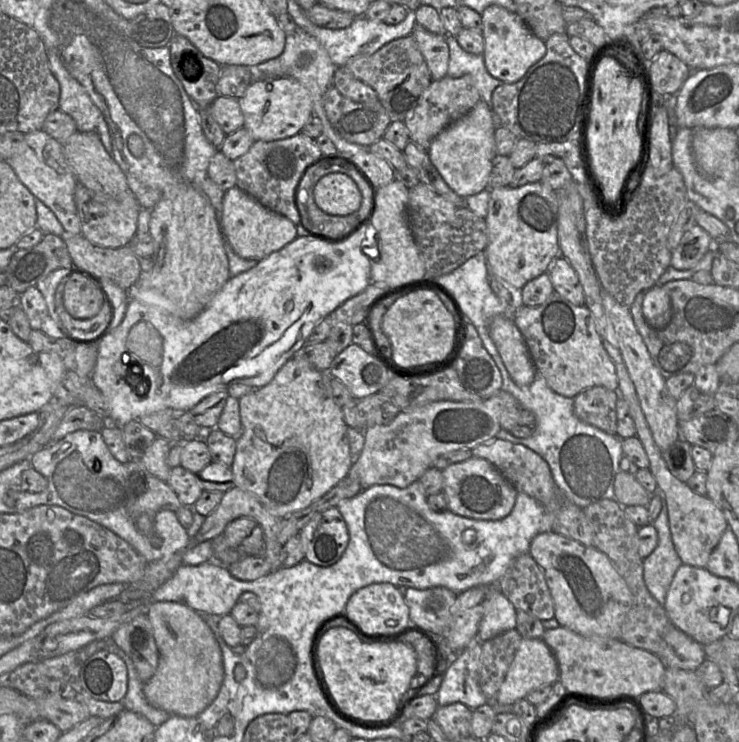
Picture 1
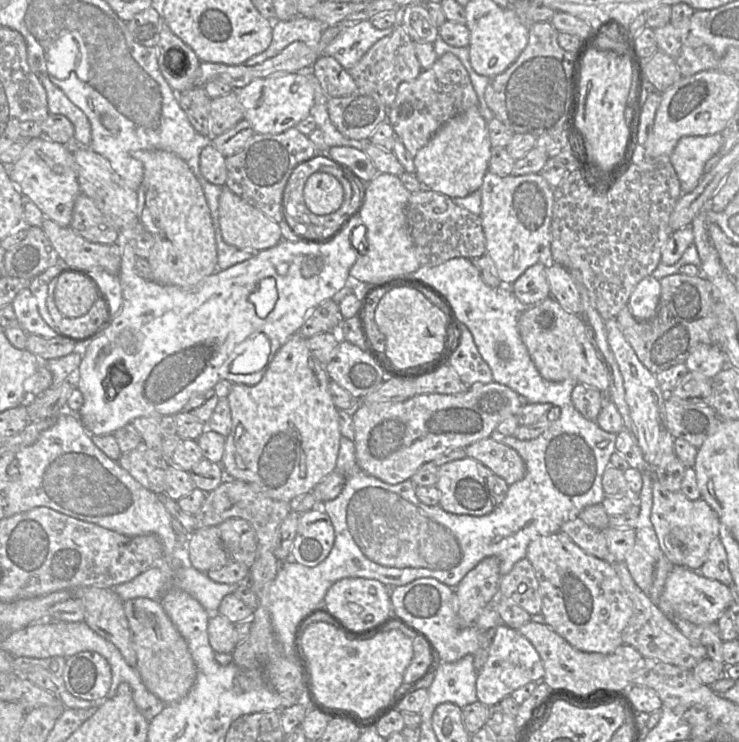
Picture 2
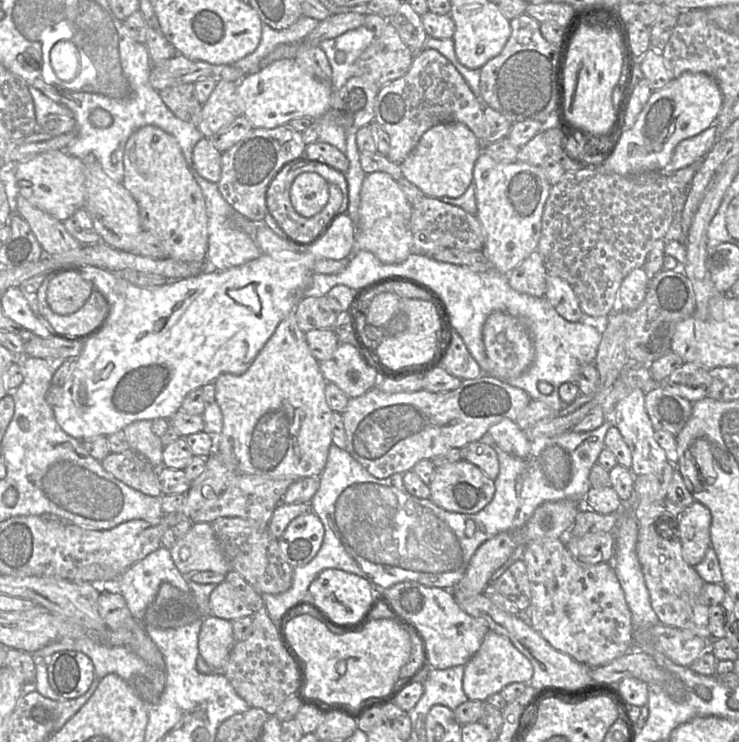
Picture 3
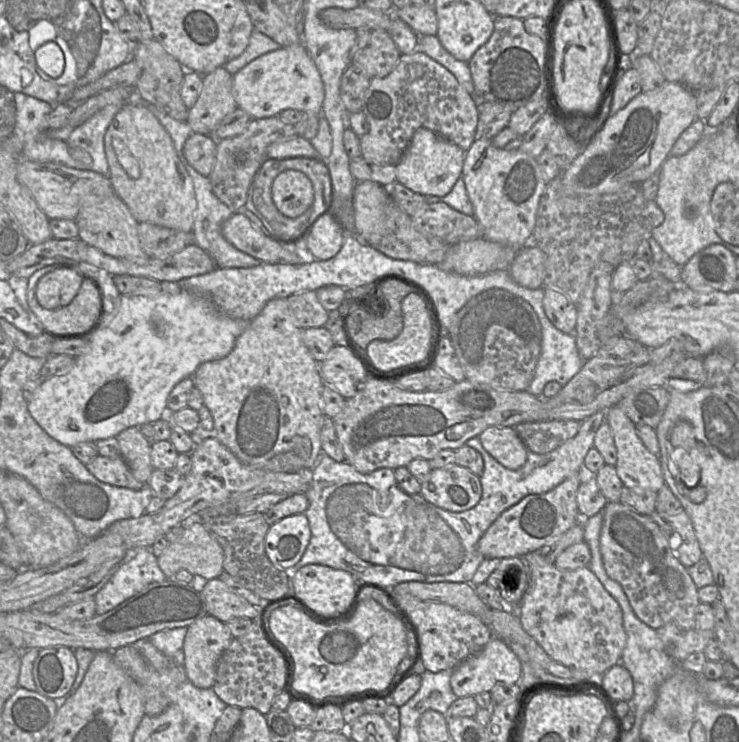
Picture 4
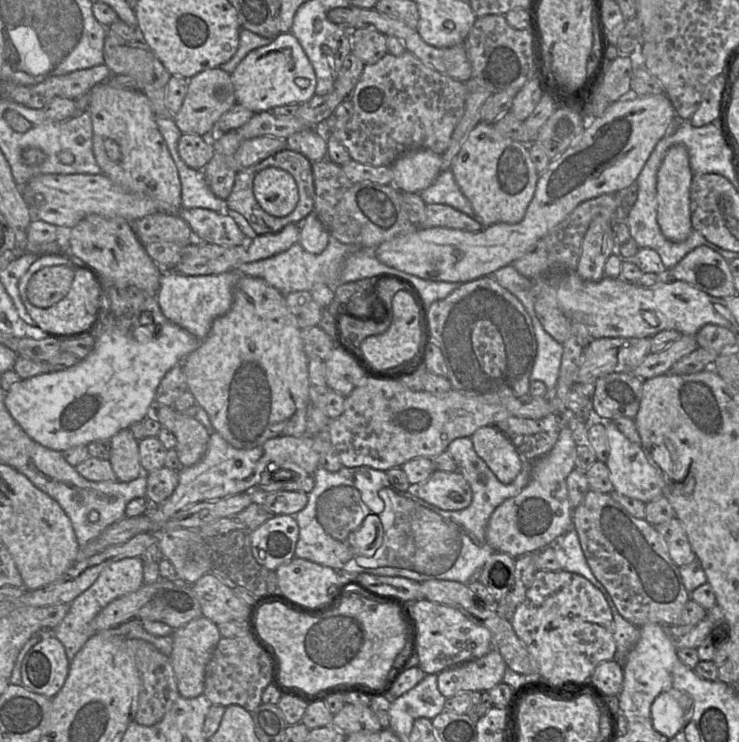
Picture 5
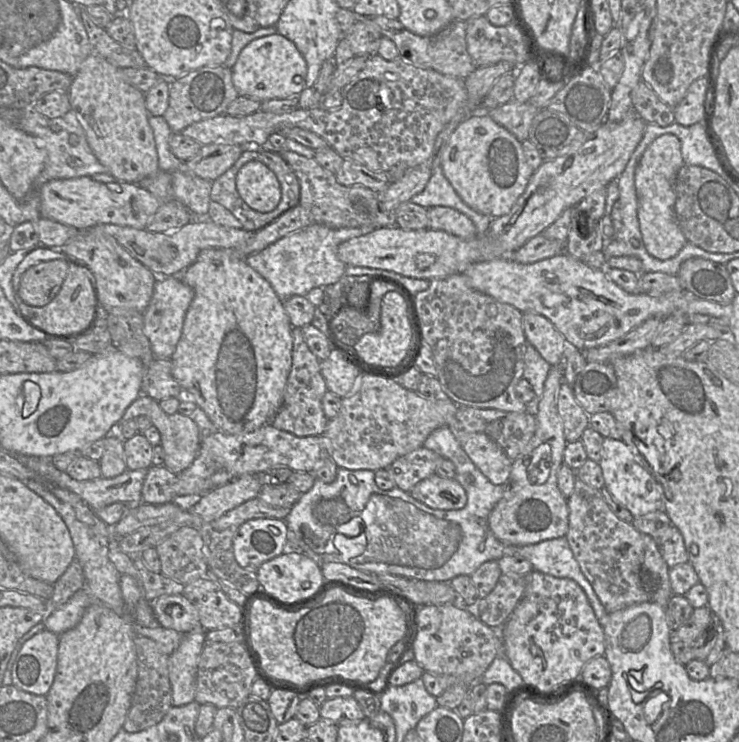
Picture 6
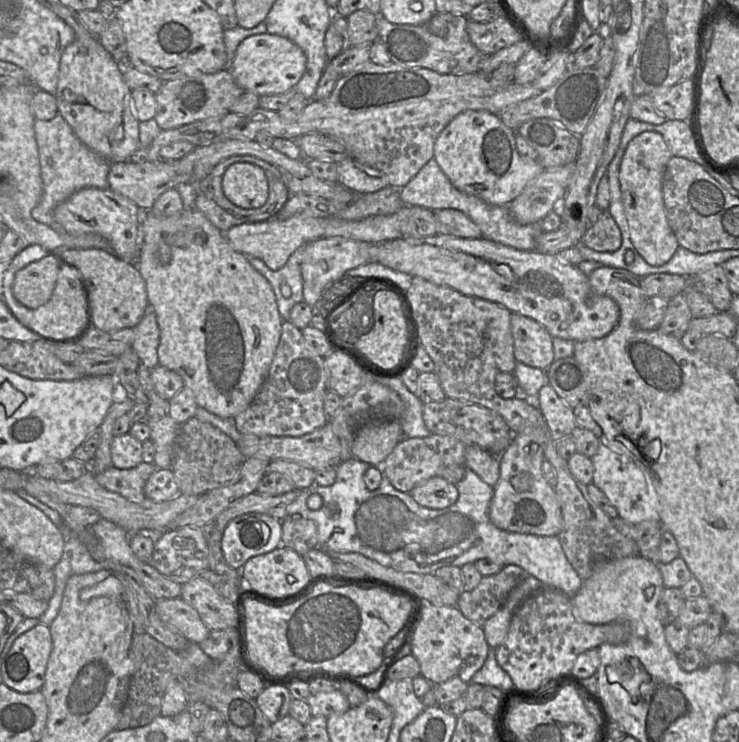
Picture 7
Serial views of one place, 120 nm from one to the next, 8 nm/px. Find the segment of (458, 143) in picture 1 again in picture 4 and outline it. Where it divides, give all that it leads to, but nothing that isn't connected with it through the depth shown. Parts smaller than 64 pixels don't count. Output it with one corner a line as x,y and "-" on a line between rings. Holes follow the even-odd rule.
418,129
400,161
395,165
396,181
423,196
443,197
450,193
461,177
465,151
437,133

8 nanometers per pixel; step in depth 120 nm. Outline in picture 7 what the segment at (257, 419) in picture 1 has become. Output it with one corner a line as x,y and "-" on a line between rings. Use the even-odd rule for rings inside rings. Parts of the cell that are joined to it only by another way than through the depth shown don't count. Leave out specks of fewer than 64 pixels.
197,208
184,209
180,214
171,217
157,217
149,210
142,211
140,249
134,264
145,281
148,304
153,307
156,314
160,332
157,348
158,364
181,376
183,388
191,390
199,407
223,418
233,418
244,411
251,404
267,377
280,341
284,321
279,314
276,296
268,280
250,265
247,256
231,246
224,233
217,229
-
160,242
165,242
171,248
171,260
167,264
161,264
156,257
156,247

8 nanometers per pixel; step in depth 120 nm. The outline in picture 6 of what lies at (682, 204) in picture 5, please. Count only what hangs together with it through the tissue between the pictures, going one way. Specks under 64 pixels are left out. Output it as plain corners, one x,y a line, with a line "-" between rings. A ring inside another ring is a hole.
663,134
646,148
635,169
637,216
642,241
646,251
658,260
673,258
687,242
675,212
675,181
684,164
679,138
673,134

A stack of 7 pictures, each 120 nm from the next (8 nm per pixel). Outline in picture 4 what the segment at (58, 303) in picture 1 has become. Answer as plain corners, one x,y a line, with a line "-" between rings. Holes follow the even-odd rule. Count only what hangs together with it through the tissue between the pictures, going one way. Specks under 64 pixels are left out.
55,262
34,272
27,285
27,302
31,311
37,316
47,333
81,333
91,329
97,322
100,312
100,295
93,283
84,278
81,288
69,306
57,309
43,308
36,297
38,280
46,273
63,266

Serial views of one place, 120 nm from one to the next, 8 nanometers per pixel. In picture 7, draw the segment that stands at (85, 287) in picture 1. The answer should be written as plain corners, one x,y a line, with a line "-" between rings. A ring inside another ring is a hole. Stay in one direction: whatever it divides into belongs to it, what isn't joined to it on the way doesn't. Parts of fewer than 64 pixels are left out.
55,253
19,270
13,282
13,296
22,305
35,309
44,305
55,288
62,262

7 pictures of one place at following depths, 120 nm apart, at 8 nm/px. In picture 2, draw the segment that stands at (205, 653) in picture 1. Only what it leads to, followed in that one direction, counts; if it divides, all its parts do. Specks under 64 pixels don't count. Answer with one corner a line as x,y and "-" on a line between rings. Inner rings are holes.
135,598
123,602
137,656
136,670
146,688
165,704
184,698
196,679
196,666
185,639
159,600

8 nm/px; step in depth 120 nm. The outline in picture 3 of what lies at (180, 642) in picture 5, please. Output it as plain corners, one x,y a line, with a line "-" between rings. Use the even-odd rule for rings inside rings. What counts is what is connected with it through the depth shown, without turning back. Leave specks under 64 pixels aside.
207,615
198,636
199,656
215,671
222,673
235,643
232,622

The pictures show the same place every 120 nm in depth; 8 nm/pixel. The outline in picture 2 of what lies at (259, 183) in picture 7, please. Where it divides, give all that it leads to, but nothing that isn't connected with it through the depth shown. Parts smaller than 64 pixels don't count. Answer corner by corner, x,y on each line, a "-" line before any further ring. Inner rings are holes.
316,172
305,183
303,197
307,208
314,214
324,216
336,212
344,200
344,188
329,173

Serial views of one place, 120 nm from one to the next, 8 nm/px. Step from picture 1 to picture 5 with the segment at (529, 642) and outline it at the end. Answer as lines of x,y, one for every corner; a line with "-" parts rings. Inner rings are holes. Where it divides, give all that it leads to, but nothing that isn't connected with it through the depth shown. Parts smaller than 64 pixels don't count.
492,648
478,659
438,673
438,689
446,698
464,691
489,691
502,682
507,668
500,652

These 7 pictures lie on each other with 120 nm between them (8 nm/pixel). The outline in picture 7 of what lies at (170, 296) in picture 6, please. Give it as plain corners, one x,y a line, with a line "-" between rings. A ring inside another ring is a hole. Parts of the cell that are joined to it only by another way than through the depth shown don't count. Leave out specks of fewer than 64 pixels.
148,304
139,323
132,328
135,339
132,348
137,353
141,363
148,369
158,365
157,348
159,345
159,327
153,307

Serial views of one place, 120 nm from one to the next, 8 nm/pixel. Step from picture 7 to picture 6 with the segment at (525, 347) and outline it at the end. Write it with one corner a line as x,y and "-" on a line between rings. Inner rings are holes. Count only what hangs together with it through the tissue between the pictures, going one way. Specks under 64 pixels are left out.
523,313
523,331
527,343
552,366
559,364
566,346
563,335
546,317
534,313

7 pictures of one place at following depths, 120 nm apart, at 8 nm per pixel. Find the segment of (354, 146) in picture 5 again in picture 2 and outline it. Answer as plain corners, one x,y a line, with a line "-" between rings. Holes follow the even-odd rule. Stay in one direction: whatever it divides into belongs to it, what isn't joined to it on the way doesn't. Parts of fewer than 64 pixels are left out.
445,53
416,79
399,85
395,100
387,108
386,121
414,157
448,120
474,106
478,106
478,97
467,70
456,56

